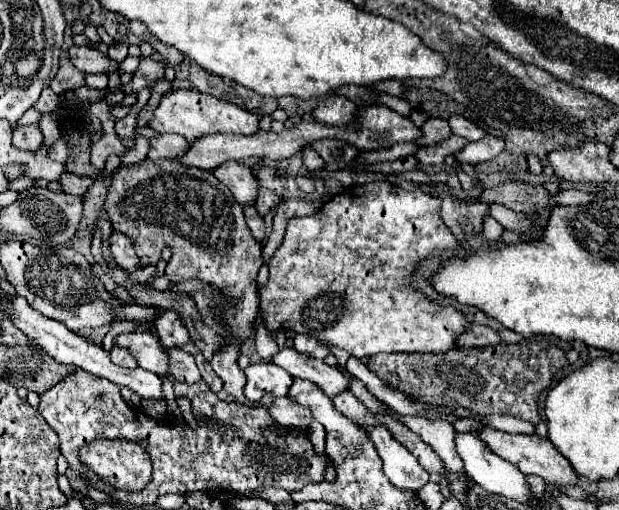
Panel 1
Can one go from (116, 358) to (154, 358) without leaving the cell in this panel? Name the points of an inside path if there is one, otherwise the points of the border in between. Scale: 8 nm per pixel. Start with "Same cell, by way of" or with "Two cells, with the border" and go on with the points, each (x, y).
Two cells, with the border (114, 347), (124, 348), (125, 350), (127, 350), (128, 355), (131, 355), (132, 359), (136, 360), (137, 366)

